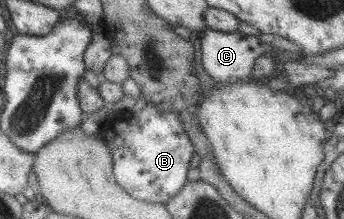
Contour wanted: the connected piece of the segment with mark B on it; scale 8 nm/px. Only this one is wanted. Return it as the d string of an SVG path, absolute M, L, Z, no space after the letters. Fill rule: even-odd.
M147 103L143 109L134 110L131 119L123 119L123 123L109 123L109 127L113 132L108 133L102 126L99 135L111 150L116 182L139 201L169 203L188 182L187 171L194 153L193 144L177 111Z

